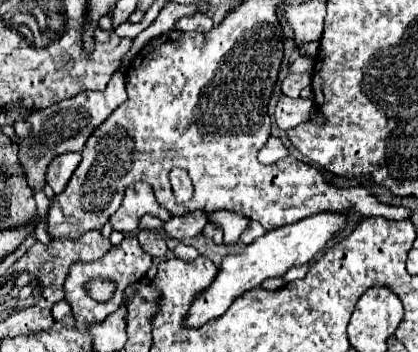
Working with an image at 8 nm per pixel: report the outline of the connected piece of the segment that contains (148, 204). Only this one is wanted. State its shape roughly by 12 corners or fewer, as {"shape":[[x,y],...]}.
{"shape":[[148,183],[126,189],[112,229],[132,233],[142,215],[170,219]]}

